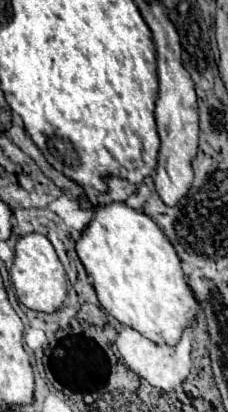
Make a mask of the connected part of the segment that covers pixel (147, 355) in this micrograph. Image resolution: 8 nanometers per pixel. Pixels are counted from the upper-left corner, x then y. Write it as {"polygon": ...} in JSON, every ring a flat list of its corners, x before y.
{"polygon":[[120,327,116,347,118,347,118,351,120,351,120,355,130,371,140,375,152,387,158,387,164,391,174,391,190,375,190,365,192,365,190,363,190,335,192,335,192,331,188,329,182,335,178,345,168,347,168,345,154,345,150,339,146,339,144,335,140,335,138,331,134,331,130,327]]}

